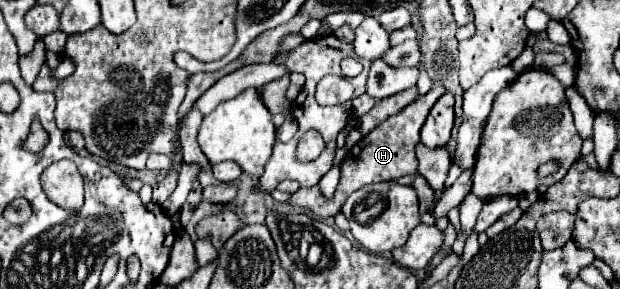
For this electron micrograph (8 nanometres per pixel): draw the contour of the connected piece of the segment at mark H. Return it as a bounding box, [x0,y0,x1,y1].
[287,86,445,218]

